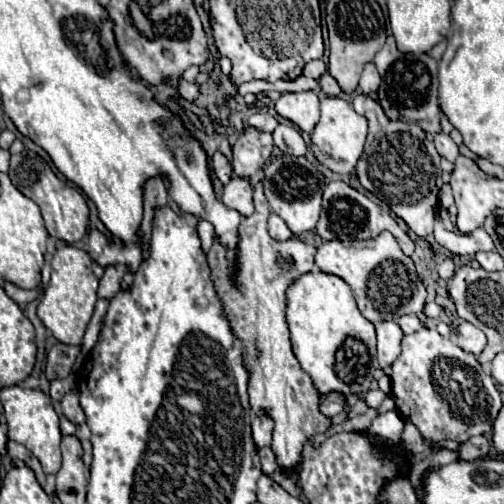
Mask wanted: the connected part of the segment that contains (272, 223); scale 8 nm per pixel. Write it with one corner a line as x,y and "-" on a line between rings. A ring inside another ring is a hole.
275,213
269,215
269,235
271,235
275,241
287,241
287,239
293,237
293,233
291,233
289,227
285,225
285,221
283,221
279,215
275,215

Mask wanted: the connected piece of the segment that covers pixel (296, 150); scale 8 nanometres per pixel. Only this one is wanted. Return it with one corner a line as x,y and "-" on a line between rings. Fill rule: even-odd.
277,125
273,131
273,143
285,153
285,155
305,155
307,147
303,137
293,125

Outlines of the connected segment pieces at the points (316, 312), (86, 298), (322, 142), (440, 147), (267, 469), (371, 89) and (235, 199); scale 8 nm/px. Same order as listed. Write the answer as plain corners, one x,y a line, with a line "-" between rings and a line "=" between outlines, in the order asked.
319,269
309,271
307,275
301,275
287,287
287,325
291,331
291,343
295,357
299,359
301,367
311,375
313,385
319,393
343,393
343,395
363,395
369,391
369,385
373,381
375,373
375,327
371,321
363,319
359,315
359,309
355,307
355,297
351,295
351,287
343,283
337,275
327,275
=
65,245
55,251
53,261
51,261
51,281
49,287
45,289
37,313
45,327
53,333
55,339
67,345
81,345
87,323
95,311
95,301
97,301
97,277
91,271
93,261
83,249
77,249
73,245
=
325,97
321,101
321,119
311,135
311,149
319,159
319,163
323,163
327,169
335,173
345,175
353,173
355,163
363,153
365,137
367,137
367,119
363,115
357,115
351,103
347,103
343,97
=
447,133
435,135
435,147
437,147
437,153
449,161
455,161
459,157
459,149
=
267,447
267,449
261,449
259,451
259,457
261,457
261,467
263,467
263,473
273,473
273,471
279,471
279,465
275,461
275,455
273,451
=
373,63
365,65
365,69
363,69
363,75
361,75
361,81
359,81
359,87
361,87
361,91
363,91
365,95
369,95
369,93
375,93
375,91
379,89
379,83
381,83
381,77
379,77
379,73
377,73
375,65
373,65
=
231,177
231,181
225,185
221,201
229,207
239,211
241,215
249,217
253,213
253,187
247,179

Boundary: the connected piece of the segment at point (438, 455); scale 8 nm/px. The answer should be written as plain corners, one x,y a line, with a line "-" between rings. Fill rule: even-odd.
407,423
405,425
403,441
407,445
407,455
409,455
411,463
415,465
413,475
411,475
411,481
413,481
415,487
421,485
421,479
423,479
423,475
429,469
447,465
447,463
451,463
451,461
455,461
459,457
457,451
437,447
435,441
423,439
423,435
419,435
419,429
413,423

